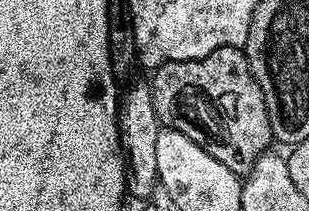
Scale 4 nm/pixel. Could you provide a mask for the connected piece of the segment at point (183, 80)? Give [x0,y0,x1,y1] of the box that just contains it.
[149,48,272,172]

